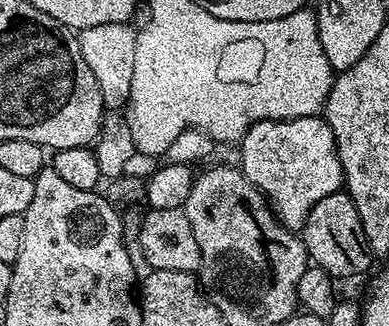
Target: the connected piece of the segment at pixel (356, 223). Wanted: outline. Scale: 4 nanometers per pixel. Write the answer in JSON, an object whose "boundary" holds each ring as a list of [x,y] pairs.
{"boundary":[[[345,192],[324,196],[324,200],[308,212],[308,220],[302,225],[300,237],[306,245],[309,261],[335,280],[354,278],[364,273],[372,263],[364,224],[360,224],[360,212],[356,212],[356,204],[352,204],[349,194]]]}

